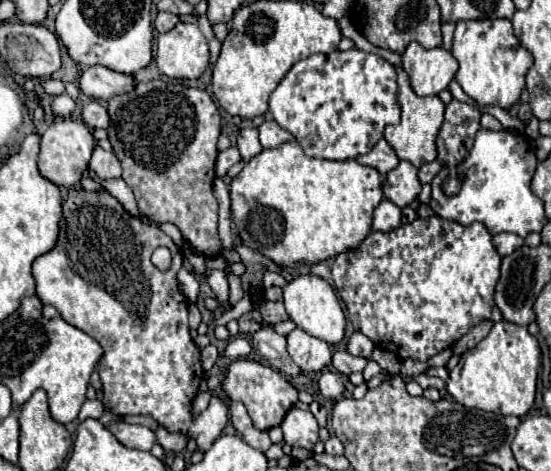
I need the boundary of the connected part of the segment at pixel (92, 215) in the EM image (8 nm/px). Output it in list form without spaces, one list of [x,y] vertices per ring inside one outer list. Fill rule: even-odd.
[[[71,188],[63,204],[57,246],[33,262],[33,276],[41,302],[55,306],[65,322],[81,328],[101,344],[103,358],[97,364],[97,372],[103,384],[103,406],[117,416],[149,414],[165,430],[181,432],[193,438],[199,450],[205,452],[223,432],[229,420],[229,406],[219,396],[211,396],[211,402],[203,414],[193,416],[193,398],[199,392],[203,368],[199,348],[189,336],[187,302],[177,282],[177,272],[181,266],[183,256],[179,248],[157,224],[129,216],[109,192],[99,194],[83,188]],[[157,246],[171,250],[169,272],[159,272],[159,268],[151,264],[151,252]]]

